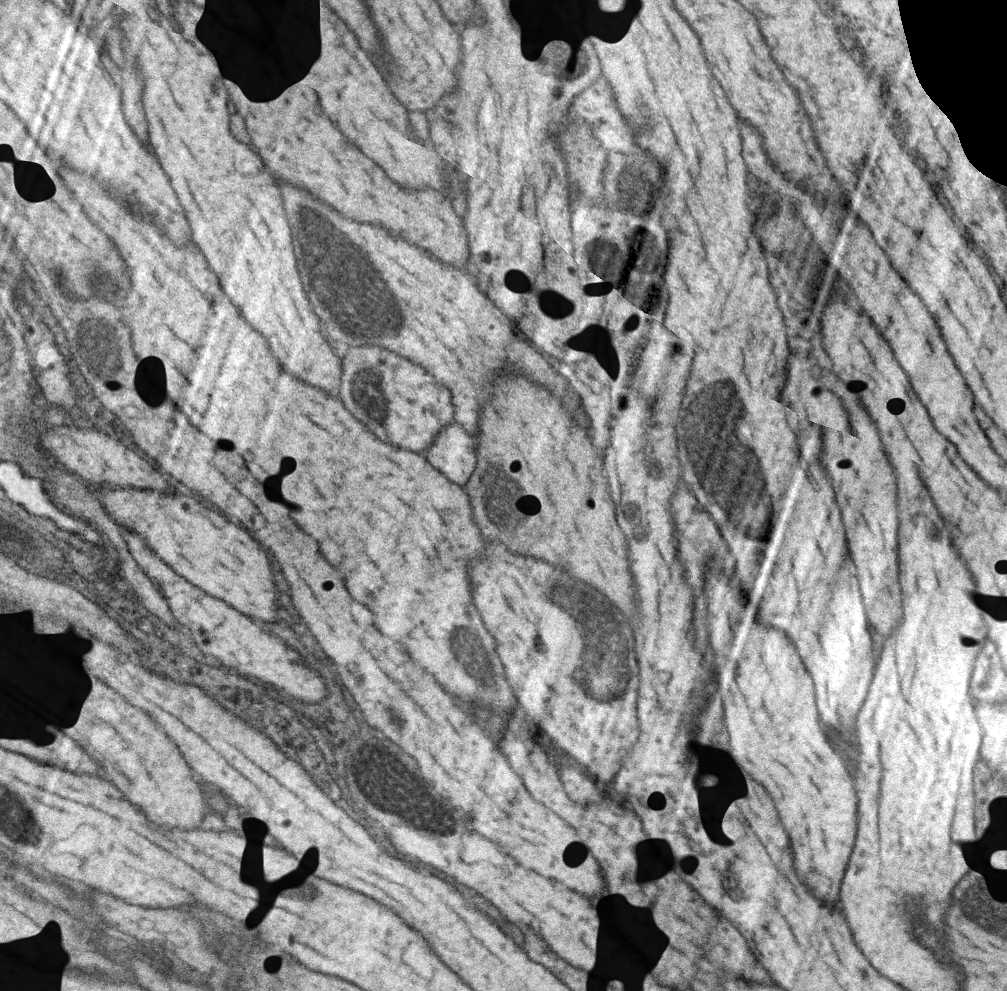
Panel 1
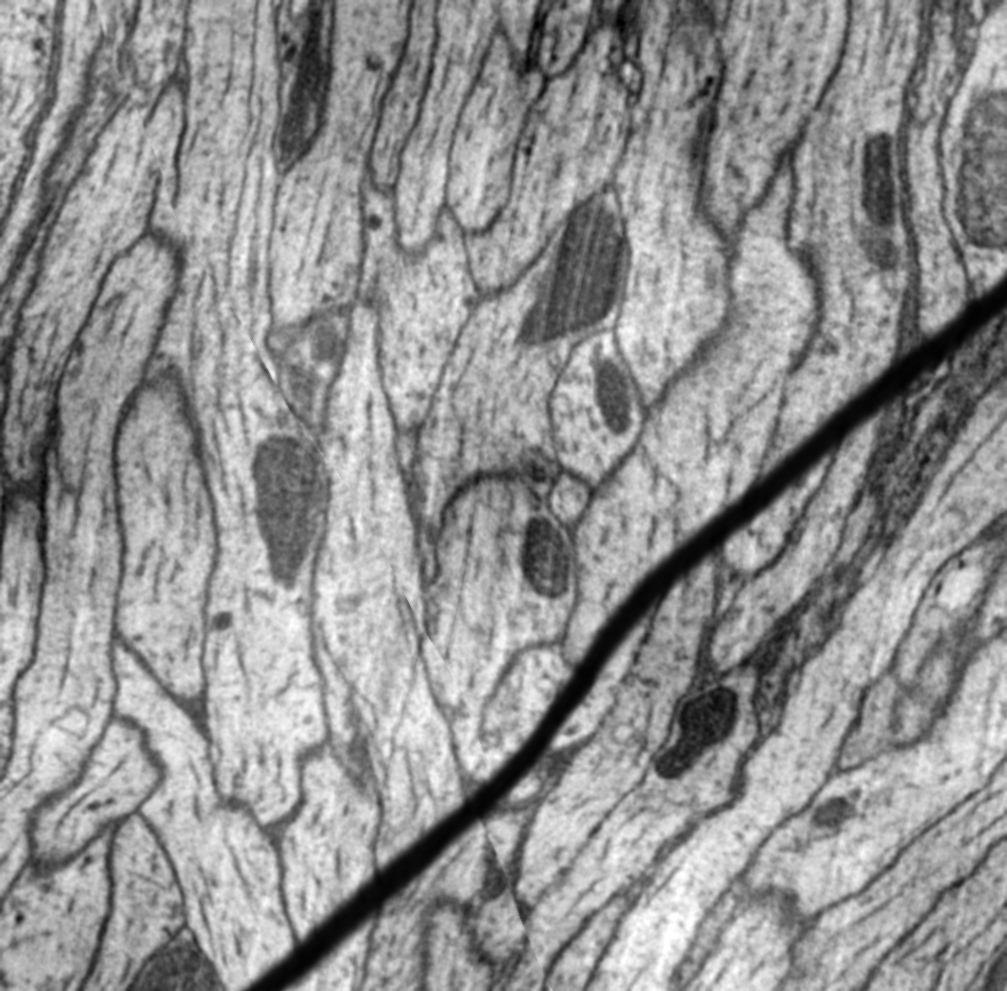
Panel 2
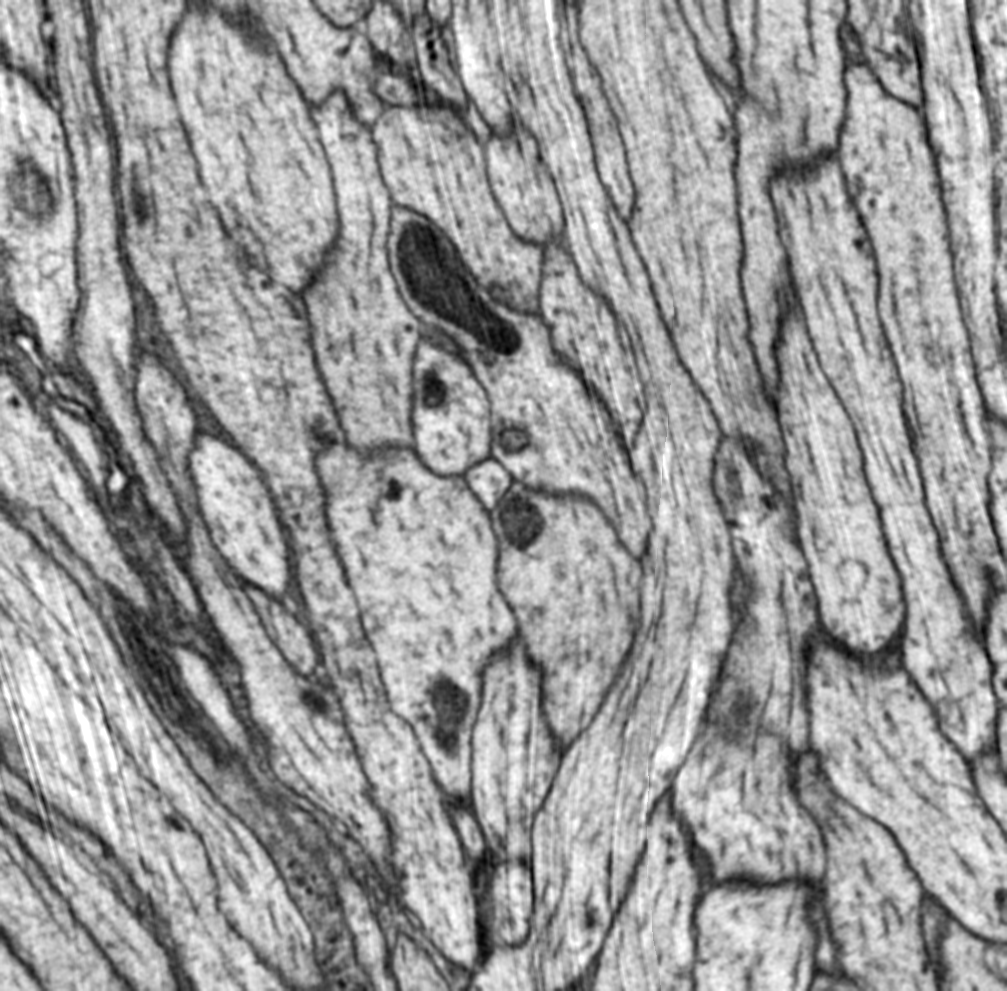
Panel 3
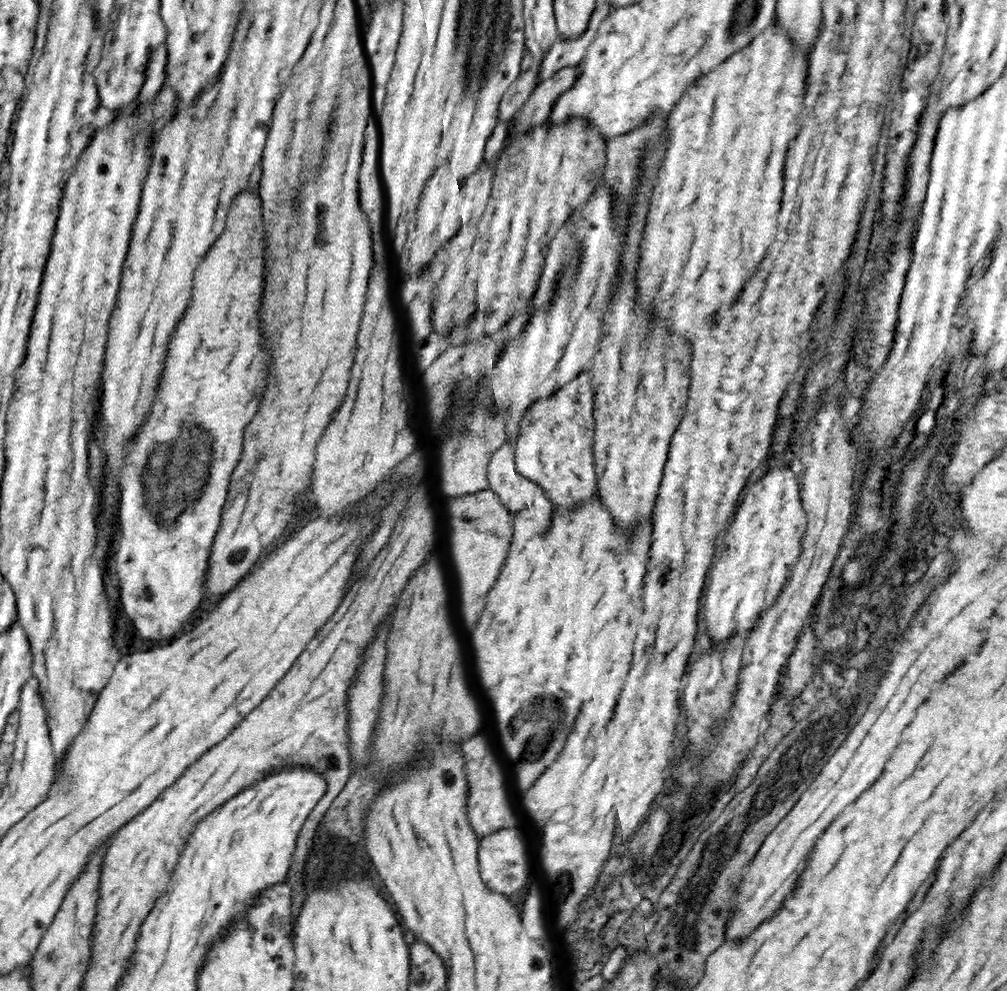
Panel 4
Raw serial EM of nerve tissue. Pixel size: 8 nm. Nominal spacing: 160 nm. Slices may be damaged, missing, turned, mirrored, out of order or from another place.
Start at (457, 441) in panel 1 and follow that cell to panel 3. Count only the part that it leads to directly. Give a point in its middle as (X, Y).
(488, 479)

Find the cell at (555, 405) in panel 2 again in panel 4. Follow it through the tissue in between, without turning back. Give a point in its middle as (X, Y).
(554, 451)

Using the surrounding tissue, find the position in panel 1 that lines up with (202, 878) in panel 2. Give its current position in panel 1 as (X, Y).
(947, 806)

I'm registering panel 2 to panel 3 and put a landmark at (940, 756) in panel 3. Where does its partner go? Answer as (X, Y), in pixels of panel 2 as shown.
(80, 751)

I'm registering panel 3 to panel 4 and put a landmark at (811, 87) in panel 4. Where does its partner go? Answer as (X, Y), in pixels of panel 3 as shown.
(188, 110)

